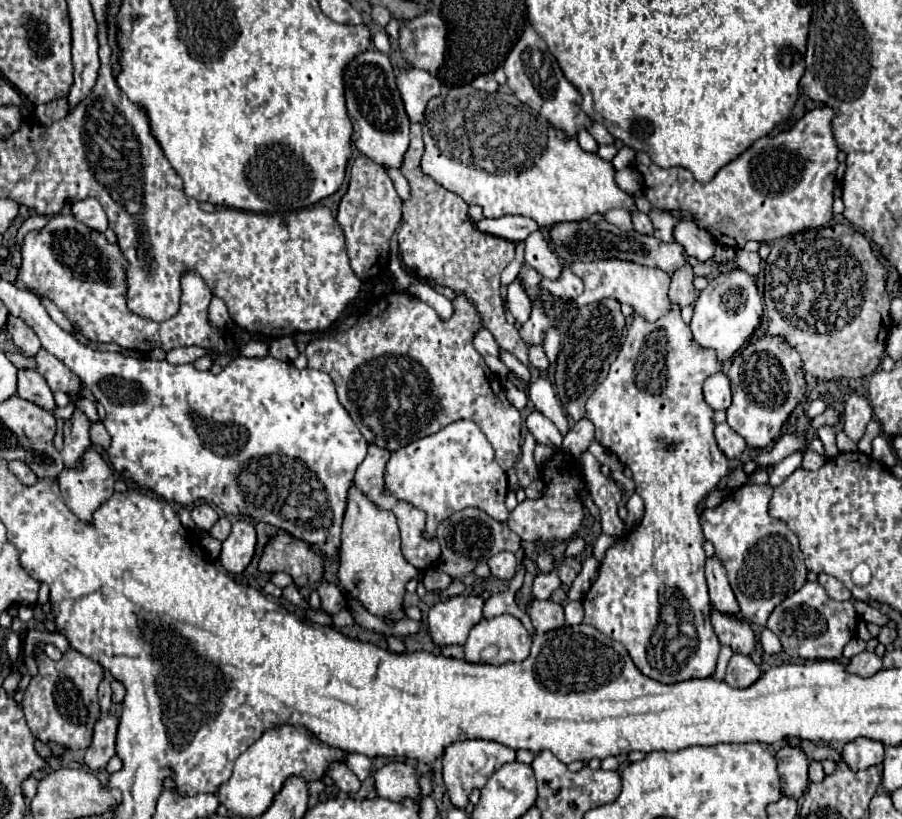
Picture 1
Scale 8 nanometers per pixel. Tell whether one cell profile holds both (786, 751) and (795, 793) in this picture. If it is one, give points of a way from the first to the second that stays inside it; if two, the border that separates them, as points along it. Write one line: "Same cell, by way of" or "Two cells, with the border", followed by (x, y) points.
Same cell, by way of (803, 779)

